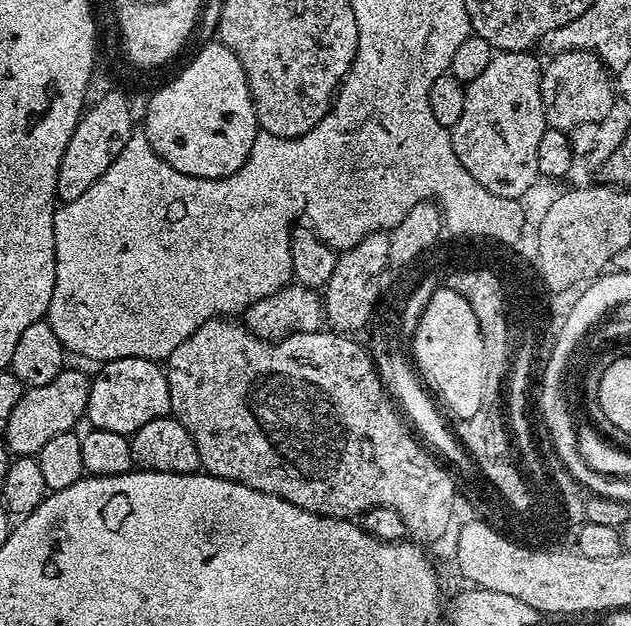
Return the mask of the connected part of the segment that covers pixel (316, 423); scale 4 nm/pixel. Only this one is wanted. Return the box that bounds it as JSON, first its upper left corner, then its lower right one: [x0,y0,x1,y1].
[166,319,456,543]

